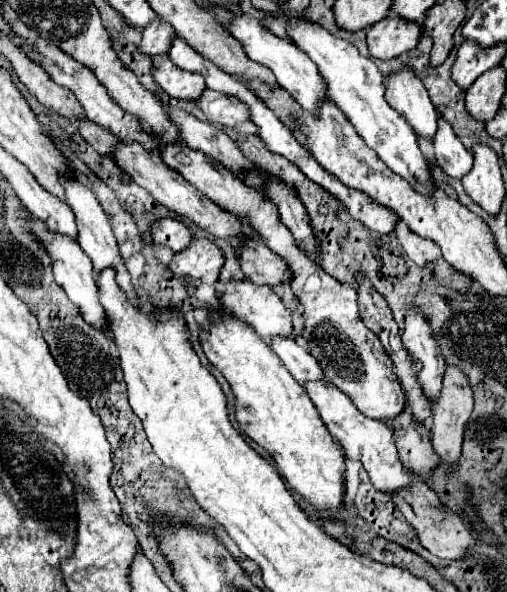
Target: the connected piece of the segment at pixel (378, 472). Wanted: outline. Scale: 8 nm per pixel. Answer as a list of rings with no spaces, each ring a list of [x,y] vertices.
[[[307,382],[305,384],[309,398],[313,400],[315,408],[319,410],[321,418],[325,420],[329,432],[341,442],[345,456],[351,460],[361,460],[365,470],[369,472],[369,478],[373,482],[373,486],[381,492],[389,492],[389,490],[397,490],[401,486],[407,486],[411,480],[407,476],[407,470],[403,468],[401,460],[397,458],[397,448],[393,442],[393,430],[391,426],[385,426],[377,420],[365,418],[355,406],[353,400],[341,392],[337,386],[327,384],[327,382]]]

